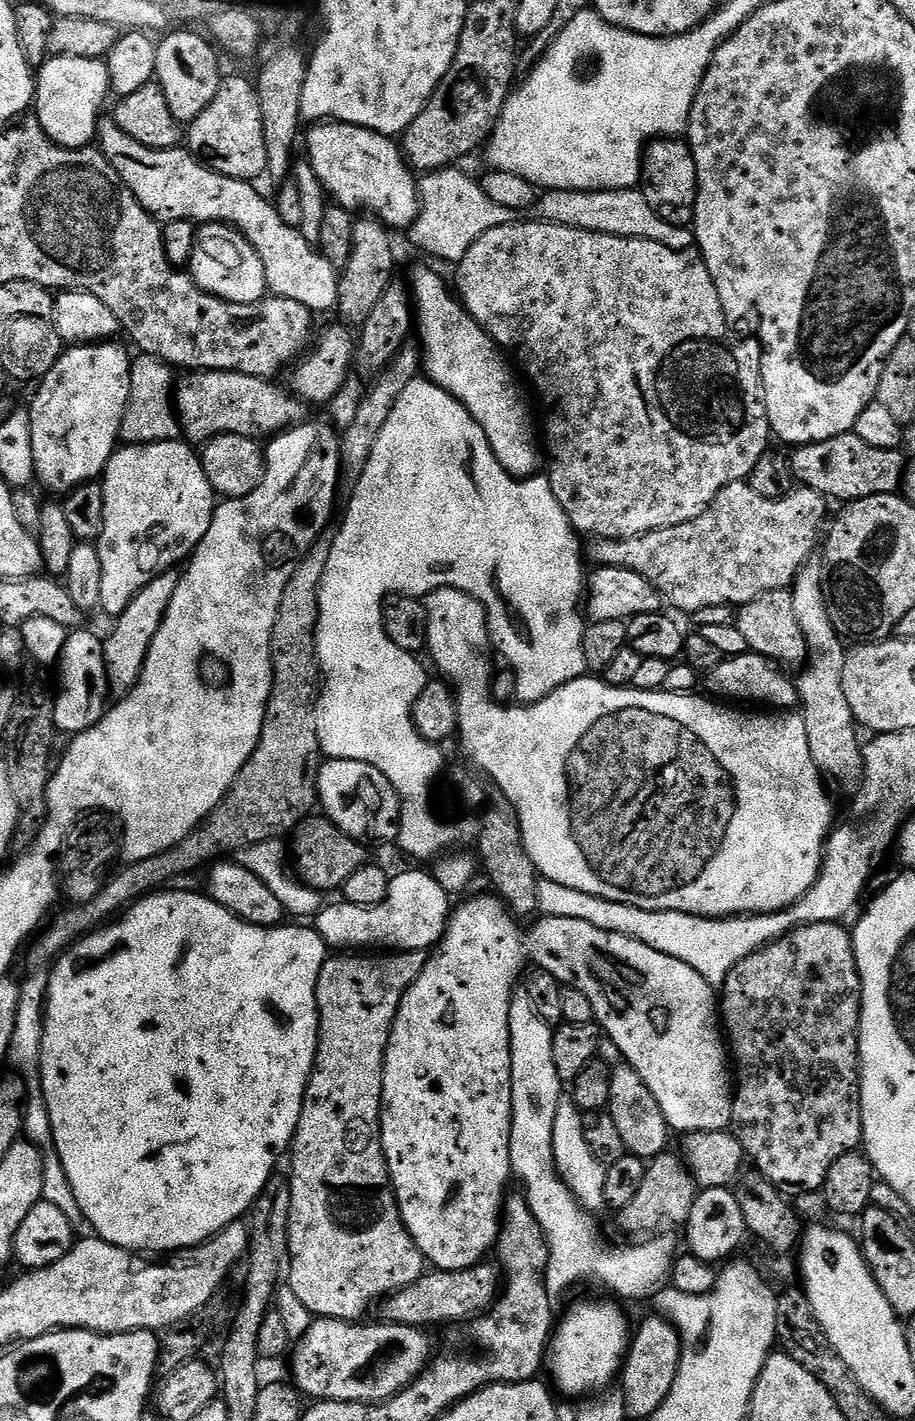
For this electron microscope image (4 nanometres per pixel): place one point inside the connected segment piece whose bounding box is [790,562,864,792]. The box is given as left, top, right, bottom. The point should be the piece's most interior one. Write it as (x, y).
(830, 726)

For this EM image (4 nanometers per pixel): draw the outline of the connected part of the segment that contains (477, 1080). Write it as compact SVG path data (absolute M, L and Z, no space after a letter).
M495 894L489 896L469 895L465 904L451 909L448 924L439 944L431 949L422 974L408 987L408 993L402 998L396 1020L392 1024L392 1033L388 1039L388 1049L384 1055L384 1093L380 1103L380 1141L384 1147L384 1157L388 1163L388 1176L392 1180L392 1191L396 1193L396 1202L402 1222L406 1230L416 1240L420 1253L433 1269L442 1272L461 1272L474 1268L485 1259L484 1256L493 1251L496 1238L500 1235L502 1209L506 1199L504 1187L508 1179L513 1179L510 1160L511 1134L511 1038L510 1038L510 1006L512 993L518 987L522 973L529 967L528 960L533 960L537 969L555 973L557 979L565 985L574 986L582 994L592 998L594 1010L602 1021L616 1022L614 1039L623 1059L640 1075L642 1082L658 1098L658 1106L662 1106L662 1114L666 1118L669 1129L676 1132L704 1132L703 1134L720 1134L732 1122L732 1098L734 1084L730 1079L730 1052L718 1023L718 996L713 985L698 974L686 962L674 958L670 954L658 953L650 946L638 942L629 936L623 936L610 930L602 930L599 924L582 922L578 918L562 918L561 916L544 916L540 921L524 933L516 923L517 917L509 911L507 905Z

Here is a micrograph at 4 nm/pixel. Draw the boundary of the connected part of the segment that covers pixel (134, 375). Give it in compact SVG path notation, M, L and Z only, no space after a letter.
M137 355L130 370L130 398L122 418L120 440L129 444L157 444L181 437L178 413L174 407L173 369L155 356Z

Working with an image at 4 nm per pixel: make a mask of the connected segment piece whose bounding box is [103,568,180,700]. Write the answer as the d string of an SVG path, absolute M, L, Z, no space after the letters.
M165 569L155 576L150 583L129 602L126 610L117 620L112 632L104 640L105 668L108 678L109 695L113 699L124 699L132 692L132 688L140 680L140 672L145 664L145 656L149 646L152 645L154 634L161 625L166 610L169 608L170 600L177 589L179 573L175 569Z

